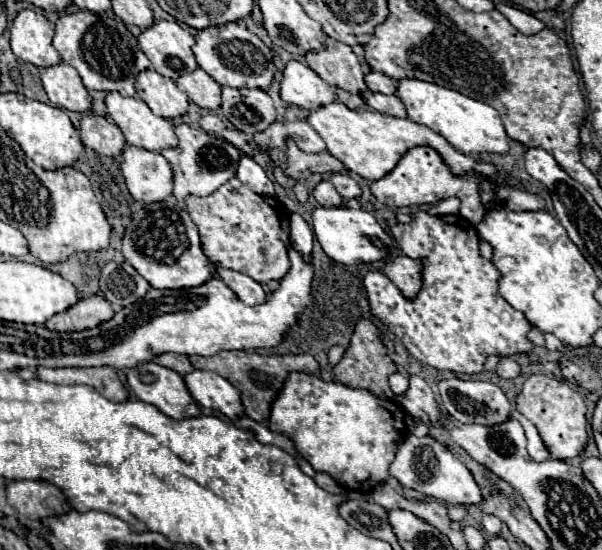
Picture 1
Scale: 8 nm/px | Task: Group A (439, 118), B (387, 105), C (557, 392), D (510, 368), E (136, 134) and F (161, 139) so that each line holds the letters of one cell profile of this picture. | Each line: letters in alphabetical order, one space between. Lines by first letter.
A
B
C
D
E F

